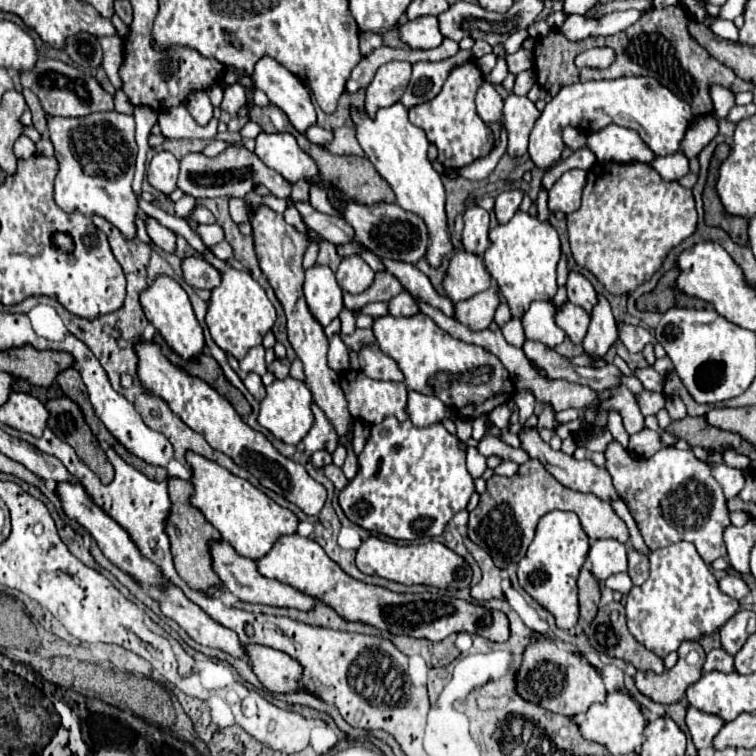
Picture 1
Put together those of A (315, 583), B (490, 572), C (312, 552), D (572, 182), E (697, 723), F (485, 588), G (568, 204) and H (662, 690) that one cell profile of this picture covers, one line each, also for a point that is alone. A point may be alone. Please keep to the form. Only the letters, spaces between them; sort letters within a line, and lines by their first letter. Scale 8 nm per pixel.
A C
B F
D G
E
H

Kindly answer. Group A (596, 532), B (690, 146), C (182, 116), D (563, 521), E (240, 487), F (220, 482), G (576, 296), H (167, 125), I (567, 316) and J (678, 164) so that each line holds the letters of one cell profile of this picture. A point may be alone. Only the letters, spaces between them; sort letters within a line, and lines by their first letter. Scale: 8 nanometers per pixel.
A
B
C H
D
E F
G
I
J

